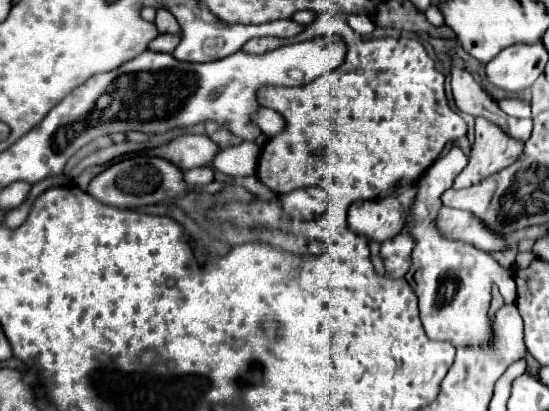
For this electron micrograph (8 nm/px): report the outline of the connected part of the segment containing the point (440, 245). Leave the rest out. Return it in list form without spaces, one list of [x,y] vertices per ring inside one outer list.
[[[453,147],[419,179],[415,201],[409,207],[405,225],[401,229],[401,233],[411,233],[415,239],[415,247],[411,251],[411,269],[407,271],[405,281],[419,297],[421,323],[431,341],[449,341],[453,347],[487,347],[493,337],[489,321],[493,287],[491,275],[513,275],[513,271],[503,269],[489,253],[475,249],[473,245],[447,241],[435,229],[435,217],[441,209],[439,197],[453,185],[453,179],[465,165],[467,157],[461,155],[461,149]]]

